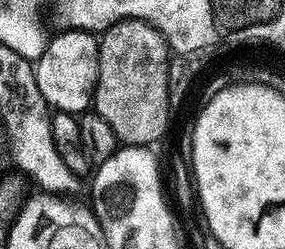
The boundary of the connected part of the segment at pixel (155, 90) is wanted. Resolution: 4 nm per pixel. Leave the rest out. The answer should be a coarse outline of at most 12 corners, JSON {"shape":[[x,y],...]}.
{"shape":[[123,20],[99,37],[94,111],[124,146],[168,132],[168,43]]}

